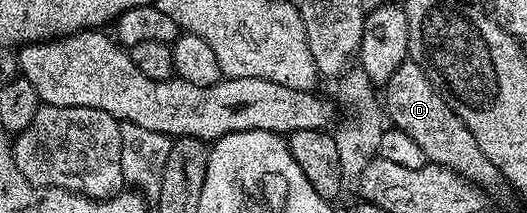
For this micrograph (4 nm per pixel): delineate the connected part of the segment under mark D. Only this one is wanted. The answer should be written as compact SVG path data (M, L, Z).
M406 60L395 70L395 76L385 83L383 93L383 110L388 121L396 129L407 132L407 136L411 136L411 140L423 148L426 159L432 165L454 170L486 192L492 192L497 185L502 185L499 168L495 168L495 164L483 156L483 148L479 148L475 136L471 136L463 120L449 107L445 95L429 79L427 72L423 72L418 62Z

